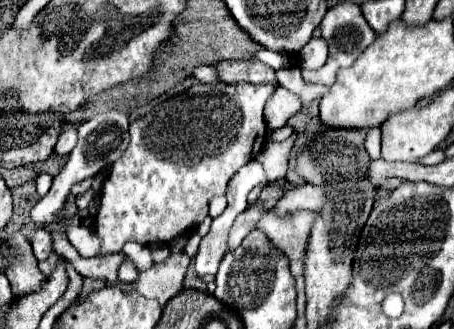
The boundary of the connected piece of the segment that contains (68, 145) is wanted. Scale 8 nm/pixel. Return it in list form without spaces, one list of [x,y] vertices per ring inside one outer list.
[[[69,126],[69,128],[65,128],[61,132],[61,136],[59,136],[57,144],[55,144],[55,152],[59,156],[67,156],[75,148],[75,144],[77,144],[77,130],[73,126]]]

